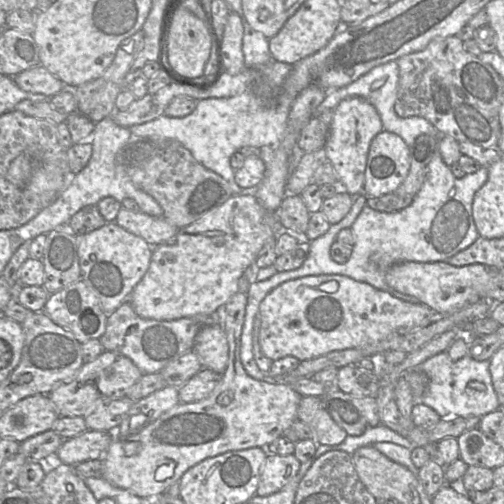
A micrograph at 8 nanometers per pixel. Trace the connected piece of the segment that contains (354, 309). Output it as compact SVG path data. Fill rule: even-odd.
M304 276L280 284L261 301L259 344L263 354L273 361L293 356L301 362L332 351L379 342L399 329L418 326L432 313L422 303L401 300L347 276ZM328 281L338 283L336 292L327 293L319 289L319 285Z

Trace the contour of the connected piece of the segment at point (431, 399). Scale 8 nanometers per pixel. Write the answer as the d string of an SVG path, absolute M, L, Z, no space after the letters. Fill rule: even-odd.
M447 351L438 353L420 365L413 367L419 368L429 378L429 386L426 390L426 393L421 399L421 403L431 407L435 410L443 420L451 420L452 418L457 417L482 417L485 414L497 411L500 409L500 404L496 395L496 392L493 388L490 369L489 369L489 360L487 361L476 361L472 359L469 355L465 355L463 358L453 361L448 355ZM470 382L481 382L485 385L484 391L478 391L472 388L469 388Z

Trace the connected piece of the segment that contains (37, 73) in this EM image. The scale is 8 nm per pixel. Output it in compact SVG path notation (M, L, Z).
M41 65L21 72L14 76L13 80L20 89L35 94L43 94L47 98L58 94L65 88L60 79Z

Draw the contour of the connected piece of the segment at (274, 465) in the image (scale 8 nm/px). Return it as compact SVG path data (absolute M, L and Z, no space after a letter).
M268 453L256 494L268 496L280 491L298 473L301 462L293 455Z

